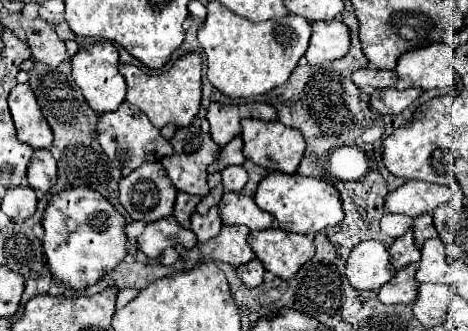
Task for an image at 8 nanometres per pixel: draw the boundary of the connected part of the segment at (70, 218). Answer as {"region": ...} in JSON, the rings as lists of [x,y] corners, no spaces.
{"region":[[[71,187],[51,195],[47,209],[43,213],[43,251],[47,257],[47,267],[53,277],[61,279],[67,287],[83,289],[97,283],[109,271],[113,271],[127,255],[127,235],[125,235],[125,217],[107,201],[101,193],[89,187]]]}

